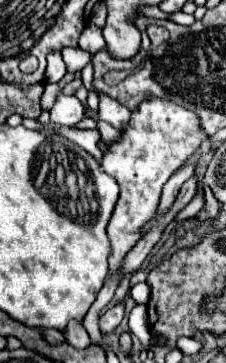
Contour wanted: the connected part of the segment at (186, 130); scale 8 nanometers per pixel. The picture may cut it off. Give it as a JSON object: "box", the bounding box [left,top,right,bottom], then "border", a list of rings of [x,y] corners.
{"box":[102,98,206,260],"border":[[[150,98],[144,100],[136,112],[132,112],[132,120],[122,134],[120,142],[110,144],[104,154],[102,168],[106,174],[114,176],[120,186],[120,198],[108,222],[106,234],[110,238],[110,258],[122,260],[122,256],[140,240],[138,232],[142,224],[146,224],[160,200],[162,186],[166,180],[180,168],[180,164],[206,140],[206,134],[198,130],[198,116],[170,100]]]}

